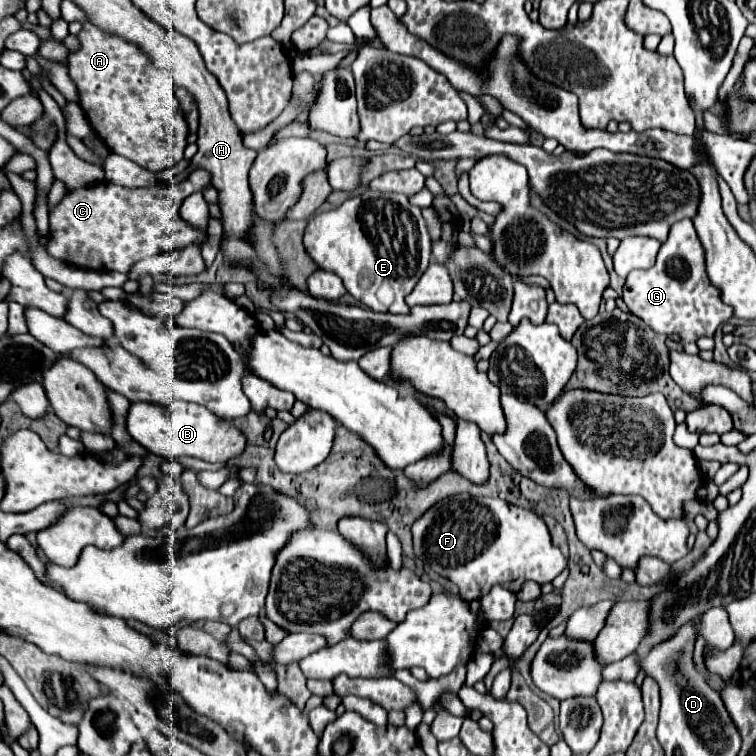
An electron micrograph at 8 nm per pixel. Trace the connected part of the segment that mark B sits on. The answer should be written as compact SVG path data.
M174 400L168 408L144 402L130 404L126 416L126 430L132 440L142 444L148 452L172 460L178 460L180 456L192 456L206 462L228 462L230 458L242 454L246 446L246 438L236 426L232 426L230 422L220 424L220 418L208 412L208 408L182 400Z

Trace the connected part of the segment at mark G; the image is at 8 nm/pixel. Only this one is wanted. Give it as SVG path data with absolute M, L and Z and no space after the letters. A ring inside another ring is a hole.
M690 218L672 224L666 242L658 252L656 264L648 270L634 270L624 284L622 300L632 314L644 320L654 332L678 332L682 342L696 342L702 336L712 336L718 326L728 322L734 312L722 302L720 290L708 280L704 264L704 246Z

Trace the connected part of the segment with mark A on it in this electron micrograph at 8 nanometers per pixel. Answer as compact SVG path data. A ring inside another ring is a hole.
M92 22L84 24L78 40L80 50L70 52L68 70L80 92L80 108L96 136L112 154L124 156L146 170L162 172L176 166L188 146L188 122L170 78L152 66L142 48L104 32Z

